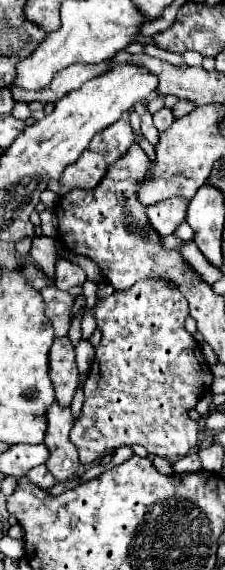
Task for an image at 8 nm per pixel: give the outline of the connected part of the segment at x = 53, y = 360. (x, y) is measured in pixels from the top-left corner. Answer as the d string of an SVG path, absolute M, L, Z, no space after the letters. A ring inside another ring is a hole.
M55 338L49 352L49 376L55 386L55 398L61 408L67 408L77 390L79 370L75 364L75 348L69 338Z

